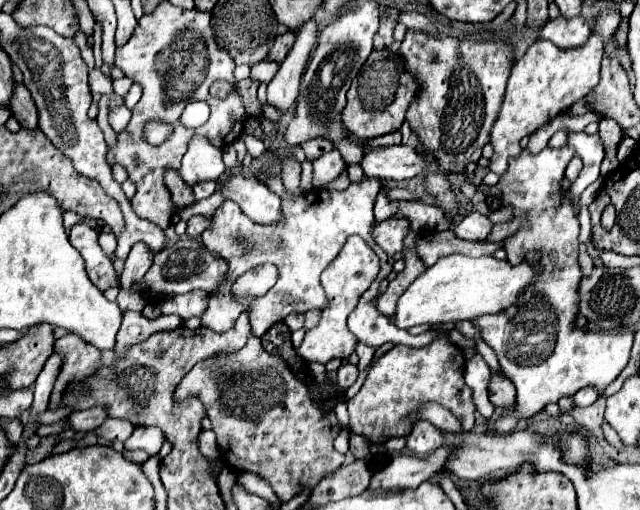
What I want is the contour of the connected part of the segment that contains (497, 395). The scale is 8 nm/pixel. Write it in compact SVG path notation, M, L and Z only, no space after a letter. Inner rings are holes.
M492 372L490 376L490 384L488 384L488 396L490 396L490 402L494 406L514 406L514 400L516 400L516 386L504 376L504 374L498 374L498 372Z

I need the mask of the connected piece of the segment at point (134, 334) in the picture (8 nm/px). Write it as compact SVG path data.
M128 310L128 312L124 312L122 328L120 328L118 336L116 336L114 350L116 350L118 356L124 358L128 348L132 348L134 344L144 342L148 336L152 336L152 334L156 334L160 330L178 328L180 324L182 324L182 318L178 318L178 316L168 316L168 320L162 318L162 316L156 318L156 320L148 320L142 314Z

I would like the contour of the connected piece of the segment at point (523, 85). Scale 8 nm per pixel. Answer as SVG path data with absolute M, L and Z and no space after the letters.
M606 10L598 18L596 28L584 48L560 50L552 46L548 40L538 40L514 64L504 92L502 108L498 112L498 118L490 134L490 144L494 146L494 156L490 158L492 172L502 176L508 170L508 160L512 156L518 156L518 146L524 136L530 136L542 124L556 118L560 112L568 110L598 84L604 40L616 32L618 24L620 24L620 14L616 10Z

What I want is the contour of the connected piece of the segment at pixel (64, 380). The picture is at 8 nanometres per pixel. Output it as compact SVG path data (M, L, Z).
M66 334L58 338L58 352L64 356L64 364L52 390L52 398L48 406L50 410L60 404L62 394L68 388L68 384L82 382L90 376L96 376L100 368L100 350L84 342L78 334Z

